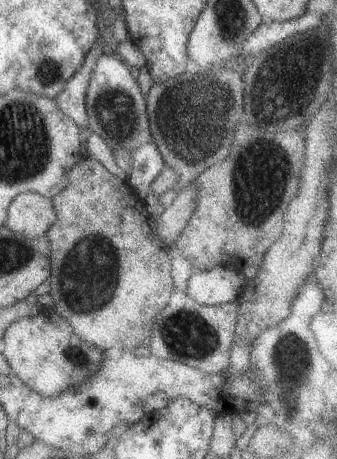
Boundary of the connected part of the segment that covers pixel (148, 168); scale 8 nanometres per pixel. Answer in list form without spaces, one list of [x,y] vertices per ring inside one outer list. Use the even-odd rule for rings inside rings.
[[[139,144],[131,150],[131,174],[127,178],[129,186],[143,198],[150,192],[151,181],[165,168],[156,144]]]

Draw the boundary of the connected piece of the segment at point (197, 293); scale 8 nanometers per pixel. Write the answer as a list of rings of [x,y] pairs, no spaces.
[[[217,265],[207,271],[194,270],[186,283],[186,294],[202,306],[231,303],[238,300],[247,280],[229,266]]]

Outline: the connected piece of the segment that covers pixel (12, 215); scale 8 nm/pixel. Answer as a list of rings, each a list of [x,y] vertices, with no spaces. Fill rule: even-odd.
[[[27,191],[11,200],[6,208],[3,226],[19,237],[39,237],[46,233],[55,220],[52,201]]]

